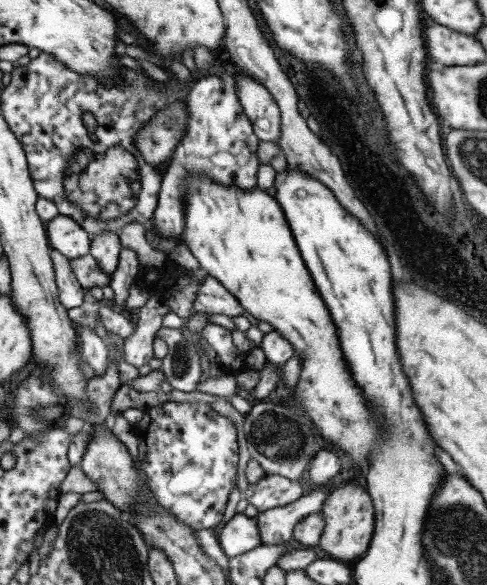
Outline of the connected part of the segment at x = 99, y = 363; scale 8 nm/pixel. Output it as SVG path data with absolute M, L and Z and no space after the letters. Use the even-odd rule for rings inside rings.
M75 326L75 333L78 336L78 350L82 354L84 363L93 370L94 378L101 378L106 372L107 350L102 339L88 327Z

